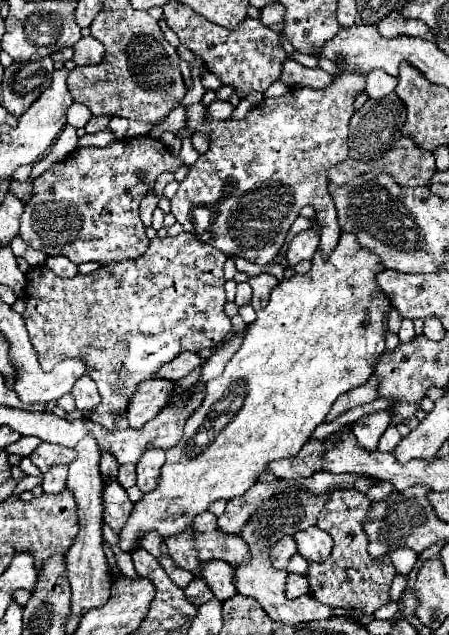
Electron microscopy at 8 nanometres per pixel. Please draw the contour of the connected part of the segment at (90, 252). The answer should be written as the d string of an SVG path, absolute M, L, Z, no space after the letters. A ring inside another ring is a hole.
M127 137L121 141L113 141L107 147L79 147L63 163L55 163L45 173L41 173L33 181L33 195L25 205L21 215L19 237L33 249L43 251L45 255L63 255L73 263L113 263L123 259L137 259L149 247L149 237L145 235L145 227L139 219L139 203L153 189L155 179L163 171L175 173L183 163L177 155L173 155L163 141L155 137ZM137 173L145 173L145 181L137 179Z

